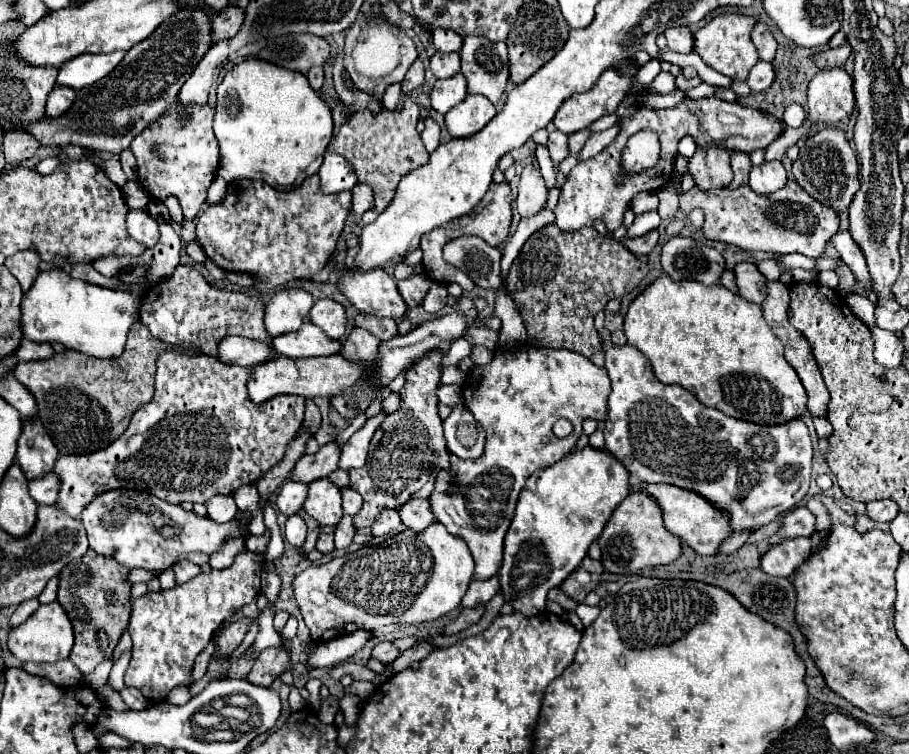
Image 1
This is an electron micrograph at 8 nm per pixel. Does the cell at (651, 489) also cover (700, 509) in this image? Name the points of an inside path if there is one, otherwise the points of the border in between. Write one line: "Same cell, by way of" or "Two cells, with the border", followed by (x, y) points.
Same cell, by way of (676, 504)

